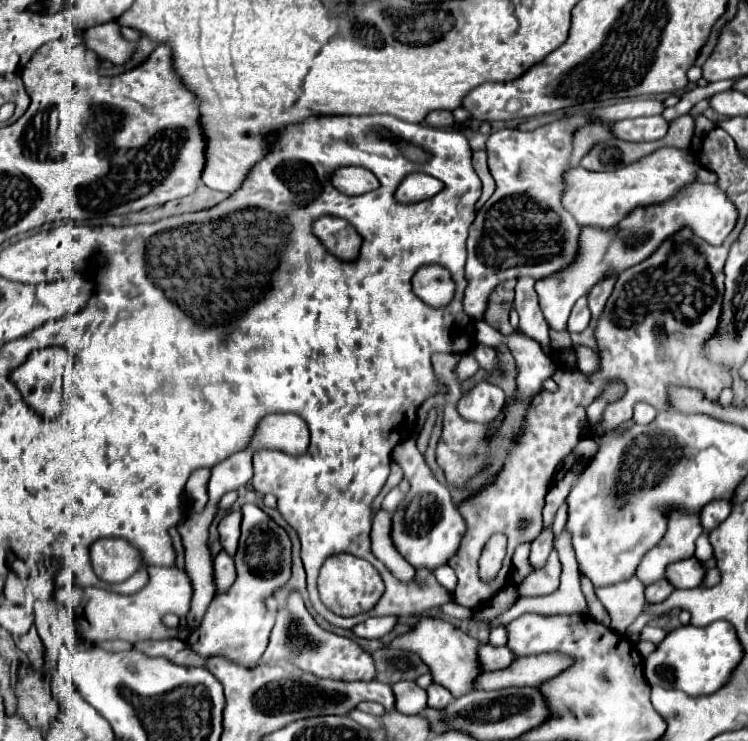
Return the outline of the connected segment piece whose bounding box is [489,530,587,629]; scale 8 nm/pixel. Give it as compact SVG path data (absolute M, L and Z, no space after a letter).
M563 530L557 540L555 540L555 550L559 554L559 560L561 560L561 566L563 566L563 574L561 574L561 588L549 596L527 596L527 598L519 598L517 604L513 604L505 614L499 615L497 618L489 623L491 629L499 624L507 624L511 620L515 620L519 614L525 614L525 612L535 612L535 614L587 614L587 600L581 592L581 586L579 586L579 576L577 576L577 562L575 562L575 552L573 552L573 546L571 546L571 534L567 530Z

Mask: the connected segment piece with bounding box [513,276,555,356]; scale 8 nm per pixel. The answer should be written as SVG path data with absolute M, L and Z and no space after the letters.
M523 276L517 280L517 286L515 286L513 306L519 314L519 330L525 332L527 336L531 336L533 340L537 340L547 356L553 356L555 352L553 352L551 340L549 340L549 324L539 308L537 292L535 292L533 284L535 284L533 278Z

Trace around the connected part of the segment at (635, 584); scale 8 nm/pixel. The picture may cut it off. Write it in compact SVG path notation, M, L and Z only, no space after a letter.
M631 576L627 582L595 590L595 596L611 616L611 628L615 632L625 630L641 614L645 604L643 588L645 584L637 576Z

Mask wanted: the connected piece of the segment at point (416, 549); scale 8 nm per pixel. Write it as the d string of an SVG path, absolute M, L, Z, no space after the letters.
M413 434L395 446L391 458L393 458L393 462L397 462L403 468L403 474L409 482L405 506L399 506L393 512L393 524L391 524L393 546L415 570L417 568L433 570L437 566L447 564L447 560L455 554L455 548L459 548L459 540L463 536L463 520L455 512L455 502L451 500L447 486L443 486L435 480L433 472L429 470L429 466L423 460L421 452L415 448Z

